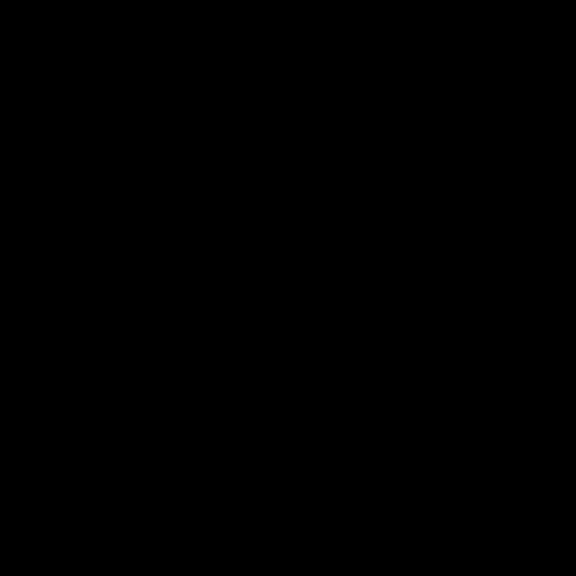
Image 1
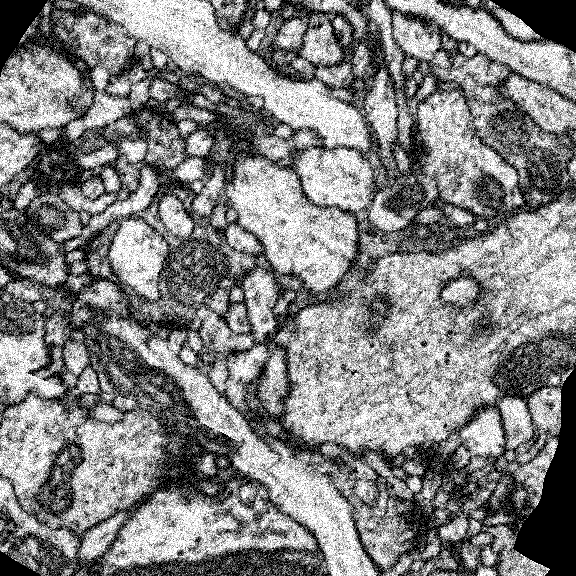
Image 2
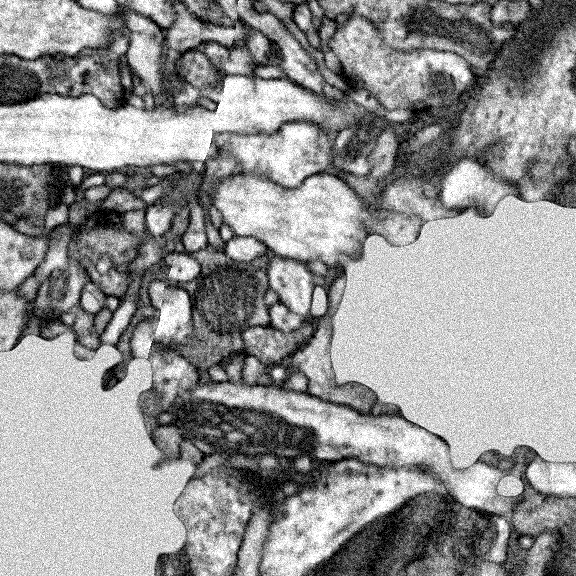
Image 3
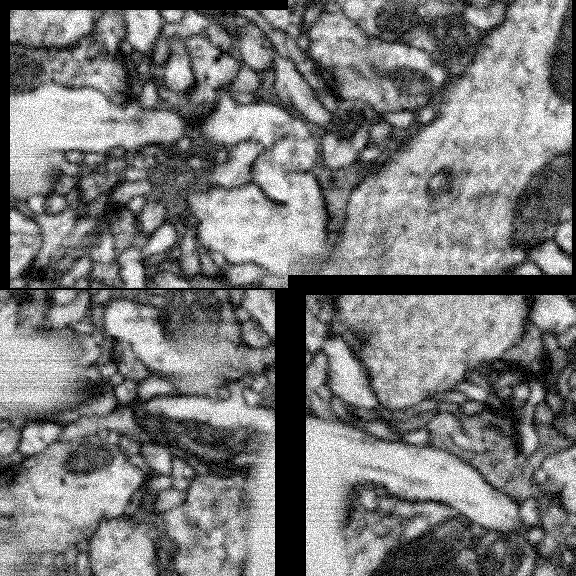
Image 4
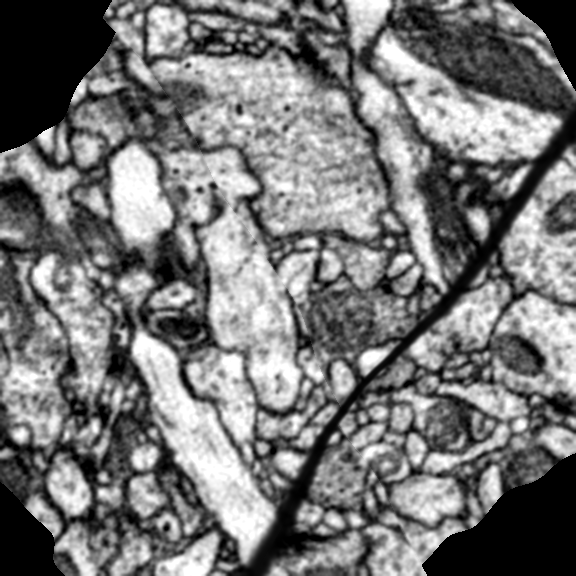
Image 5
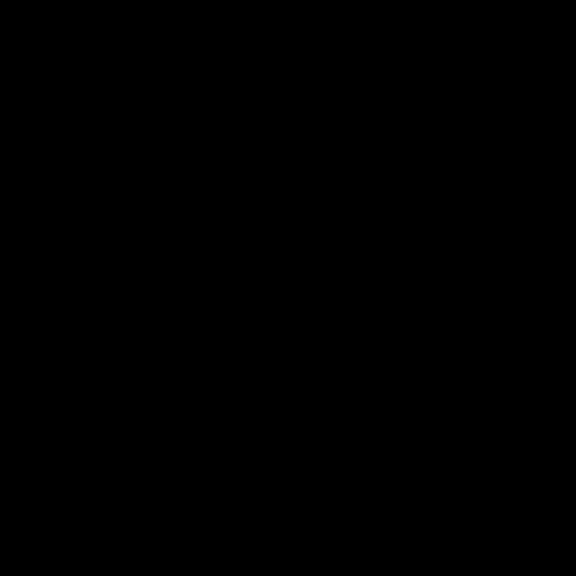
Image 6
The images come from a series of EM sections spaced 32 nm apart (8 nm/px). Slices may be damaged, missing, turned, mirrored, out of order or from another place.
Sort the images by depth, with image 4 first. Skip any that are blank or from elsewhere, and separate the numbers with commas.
4, 2, 3, 5

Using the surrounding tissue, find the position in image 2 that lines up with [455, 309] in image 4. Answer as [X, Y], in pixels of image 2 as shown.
[399, 379]

